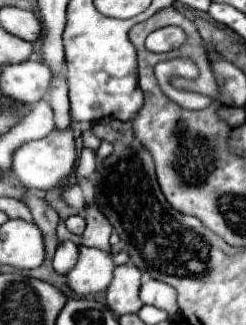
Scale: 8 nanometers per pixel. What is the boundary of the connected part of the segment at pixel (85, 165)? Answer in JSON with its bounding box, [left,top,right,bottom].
[76,148,96,176]

